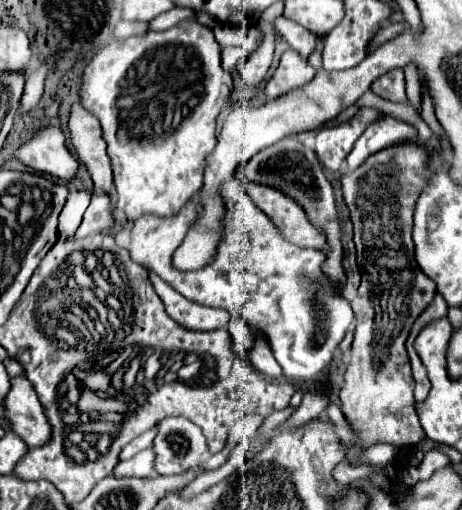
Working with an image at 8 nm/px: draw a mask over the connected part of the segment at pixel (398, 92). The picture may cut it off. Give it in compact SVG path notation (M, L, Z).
M395 68L389 72L390 76L386 74L380 76L370 90L382 98L388 98L392 102L406 102L405 91L405 75L402 68Z

